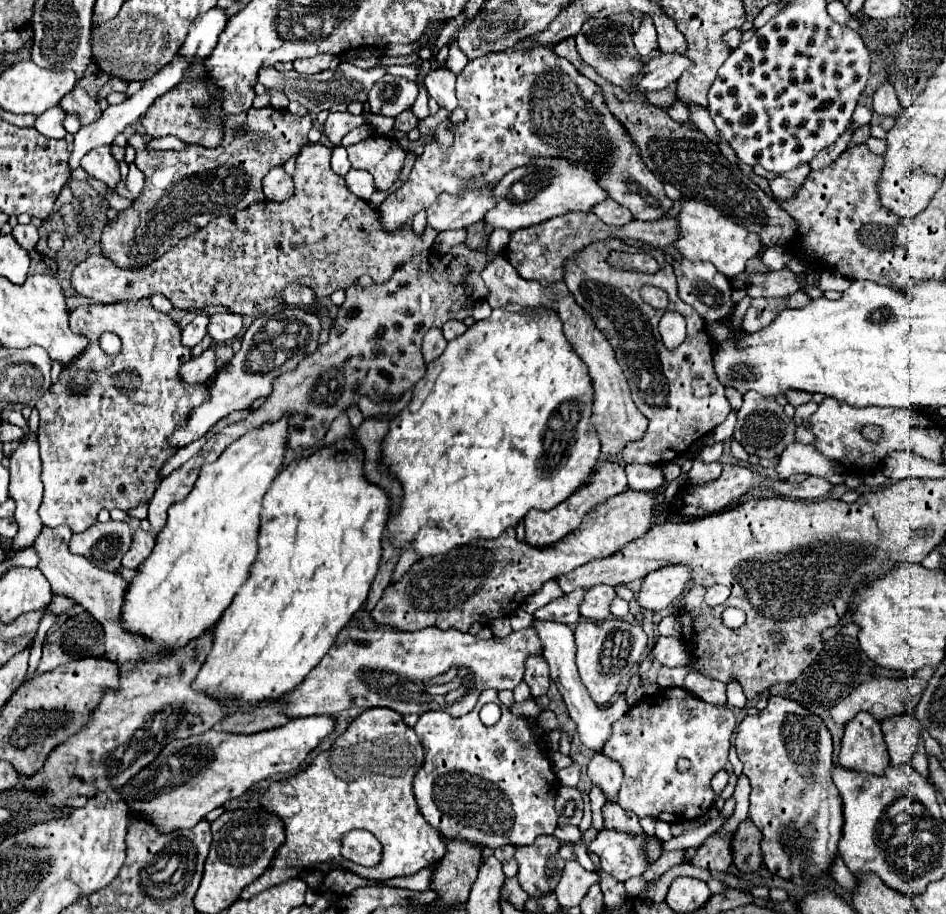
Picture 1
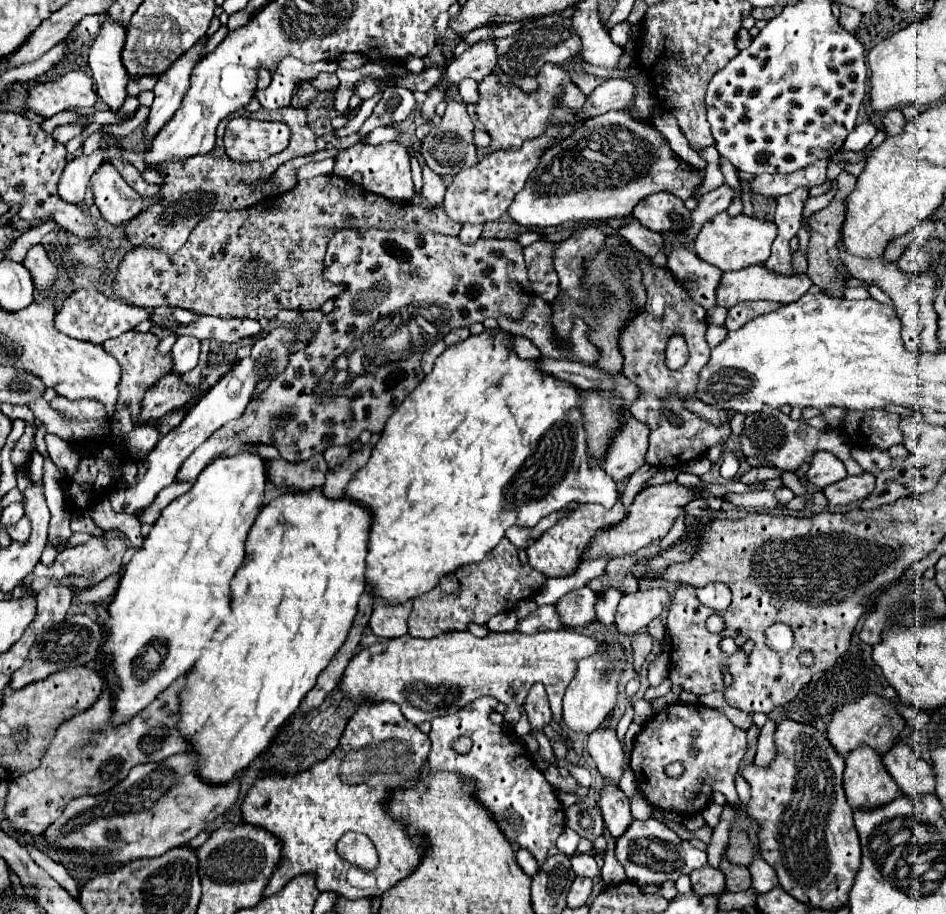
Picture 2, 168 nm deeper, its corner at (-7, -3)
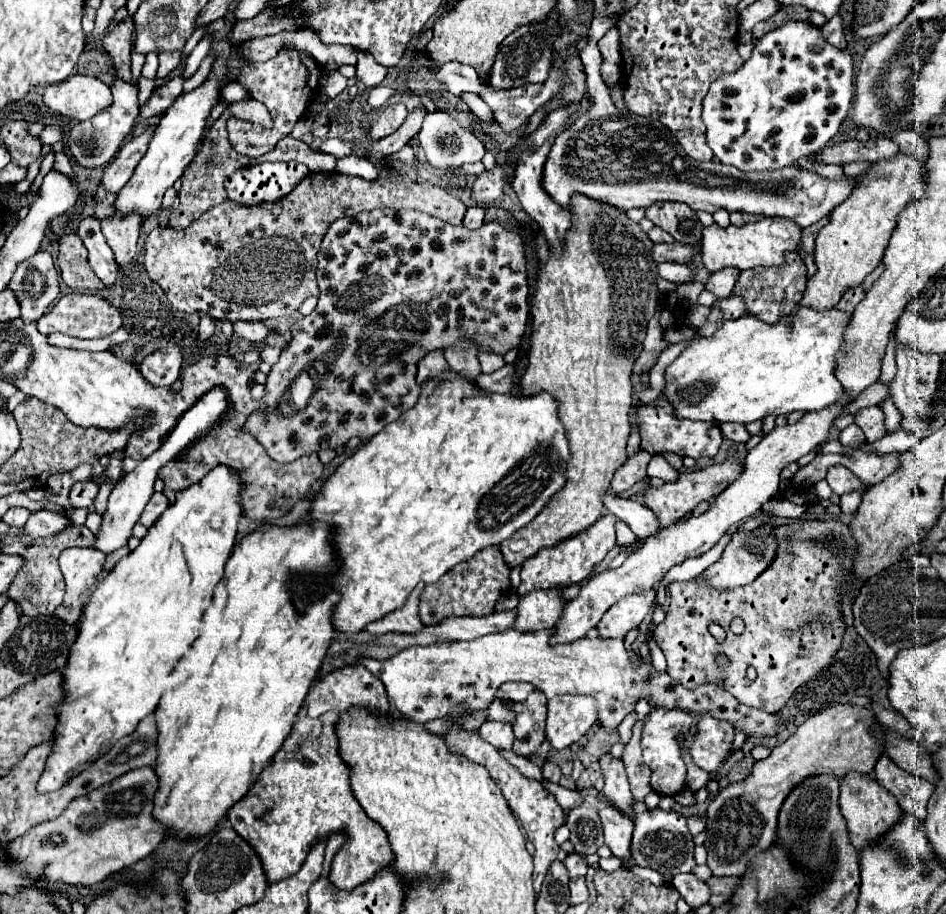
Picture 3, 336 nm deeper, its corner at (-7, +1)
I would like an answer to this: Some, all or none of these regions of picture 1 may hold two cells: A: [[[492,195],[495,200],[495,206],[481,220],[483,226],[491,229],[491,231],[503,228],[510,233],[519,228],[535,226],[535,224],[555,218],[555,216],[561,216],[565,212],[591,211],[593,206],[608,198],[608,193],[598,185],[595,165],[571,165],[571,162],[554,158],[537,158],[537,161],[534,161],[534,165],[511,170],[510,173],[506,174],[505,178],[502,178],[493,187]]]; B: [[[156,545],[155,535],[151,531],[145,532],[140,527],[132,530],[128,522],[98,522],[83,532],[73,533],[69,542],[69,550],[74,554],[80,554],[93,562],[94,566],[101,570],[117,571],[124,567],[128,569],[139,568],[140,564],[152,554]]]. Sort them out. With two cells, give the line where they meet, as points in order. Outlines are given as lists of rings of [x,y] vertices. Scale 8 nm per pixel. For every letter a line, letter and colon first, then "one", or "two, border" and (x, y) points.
A: one
B: two, border (134, 531), (130, 546), (121, 558), (121, 566)

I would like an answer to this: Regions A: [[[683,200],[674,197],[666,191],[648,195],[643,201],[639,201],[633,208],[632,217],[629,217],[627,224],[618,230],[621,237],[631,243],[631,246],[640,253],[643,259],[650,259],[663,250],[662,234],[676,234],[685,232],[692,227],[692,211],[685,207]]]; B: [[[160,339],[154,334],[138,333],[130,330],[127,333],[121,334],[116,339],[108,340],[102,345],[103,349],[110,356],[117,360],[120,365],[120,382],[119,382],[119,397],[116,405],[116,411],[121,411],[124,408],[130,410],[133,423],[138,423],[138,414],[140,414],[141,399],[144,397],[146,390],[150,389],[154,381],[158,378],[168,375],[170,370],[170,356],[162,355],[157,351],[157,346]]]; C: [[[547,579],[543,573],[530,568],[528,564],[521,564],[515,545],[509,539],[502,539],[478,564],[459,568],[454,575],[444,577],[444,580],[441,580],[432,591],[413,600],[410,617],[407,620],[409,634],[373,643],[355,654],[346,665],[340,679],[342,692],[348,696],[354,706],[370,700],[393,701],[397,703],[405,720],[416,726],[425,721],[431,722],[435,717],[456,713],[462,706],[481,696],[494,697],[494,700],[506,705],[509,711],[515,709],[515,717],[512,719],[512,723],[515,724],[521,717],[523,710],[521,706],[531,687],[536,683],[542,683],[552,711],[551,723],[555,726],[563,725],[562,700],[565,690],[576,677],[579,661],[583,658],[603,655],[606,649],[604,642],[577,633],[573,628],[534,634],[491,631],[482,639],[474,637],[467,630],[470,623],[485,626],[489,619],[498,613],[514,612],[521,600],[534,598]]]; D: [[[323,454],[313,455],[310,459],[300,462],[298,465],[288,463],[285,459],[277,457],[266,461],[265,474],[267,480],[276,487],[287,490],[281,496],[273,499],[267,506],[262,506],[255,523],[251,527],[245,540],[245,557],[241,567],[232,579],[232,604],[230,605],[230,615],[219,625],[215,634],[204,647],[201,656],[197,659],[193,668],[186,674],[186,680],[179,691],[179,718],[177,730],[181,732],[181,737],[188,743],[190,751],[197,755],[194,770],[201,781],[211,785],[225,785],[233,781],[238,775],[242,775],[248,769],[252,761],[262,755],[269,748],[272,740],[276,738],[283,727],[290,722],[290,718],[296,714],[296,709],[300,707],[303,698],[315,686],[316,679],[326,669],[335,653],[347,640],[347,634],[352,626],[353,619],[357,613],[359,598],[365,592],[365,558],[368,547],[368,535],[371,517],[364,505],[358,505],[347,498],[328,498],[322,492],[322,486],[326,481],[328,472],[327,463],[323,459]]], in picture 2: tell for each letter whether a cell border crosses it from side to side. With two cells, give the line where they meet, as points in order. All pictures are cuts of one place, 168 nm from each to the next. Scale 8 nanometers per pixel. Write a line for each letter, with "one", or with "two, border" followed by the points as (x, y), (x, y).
A: two, border (632, 217), (636, 218), (647, 228), (661, 234)
B: one
C: two, border (466, 630), (454, 629), (428, 638), (415, 637), (408, 634)
D: two, border (321, 488), (318, 487), (305, 492), (287, 492)

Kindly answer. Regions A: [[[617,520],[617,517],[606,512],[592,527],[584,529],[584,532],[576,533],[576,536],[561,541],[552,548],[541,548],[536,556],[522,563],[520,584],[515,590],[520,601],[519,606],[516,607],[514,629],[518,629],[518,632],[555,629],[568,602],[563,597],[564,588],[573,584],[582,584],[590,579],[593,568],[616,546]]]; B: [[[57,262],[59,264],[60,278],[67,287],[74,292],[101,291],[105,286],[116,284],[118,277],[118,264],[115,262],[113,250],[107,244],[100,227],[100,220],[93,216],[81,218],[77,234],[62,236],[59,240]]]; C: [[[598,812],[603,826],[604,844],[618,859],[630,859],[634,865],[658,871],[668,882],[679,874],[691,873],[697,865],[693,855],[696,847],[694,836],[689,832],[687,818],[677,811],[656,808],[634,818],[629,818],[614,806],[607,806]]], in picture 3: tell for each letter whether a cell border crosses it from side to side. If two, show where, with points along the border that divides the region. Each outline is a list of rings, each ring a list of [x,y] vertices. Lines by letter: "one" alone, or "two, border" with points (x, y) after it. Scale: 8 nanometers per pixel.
A: two, border (563, 588), (534, 589), (520, 598)
B: two, border (78, 233), (78, 237), (87, 252), (88, 264), (105, 285)
C: two, border (634, 818), (629, 846), (630, 858)

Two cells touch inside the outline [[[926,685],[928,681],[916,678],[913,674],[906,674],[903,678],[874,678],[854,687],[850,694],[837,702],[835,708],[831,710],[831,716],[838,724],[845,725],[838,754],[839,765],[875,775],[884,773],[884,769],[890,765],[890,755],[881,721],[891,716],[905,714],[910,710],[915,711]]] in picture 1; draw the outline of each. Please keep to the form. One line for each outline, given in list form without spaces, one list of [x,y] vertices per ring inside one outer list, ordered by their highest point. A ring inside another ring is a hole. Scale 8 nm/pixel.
[[[906,674],[903,678],[886,677],[867,680],[867,682],[859,684],[858,687],[854,687],[850,694],[846,695],[840,702],[837,702],[835,708],[831,710],[831,716],[838,724],[846,725],[858,712],[865,711],[876,720],[882,721],[886,720],[886,718],[891,718],[891,716],[905,714],[910,710],[915,711],[926,685],[928,685],[928,681],[916,678],[913,674]]]
[[[858,712],[845,725],[838,754],[839,765],[879,775],[890,765],[881,721],[869,713]]]

